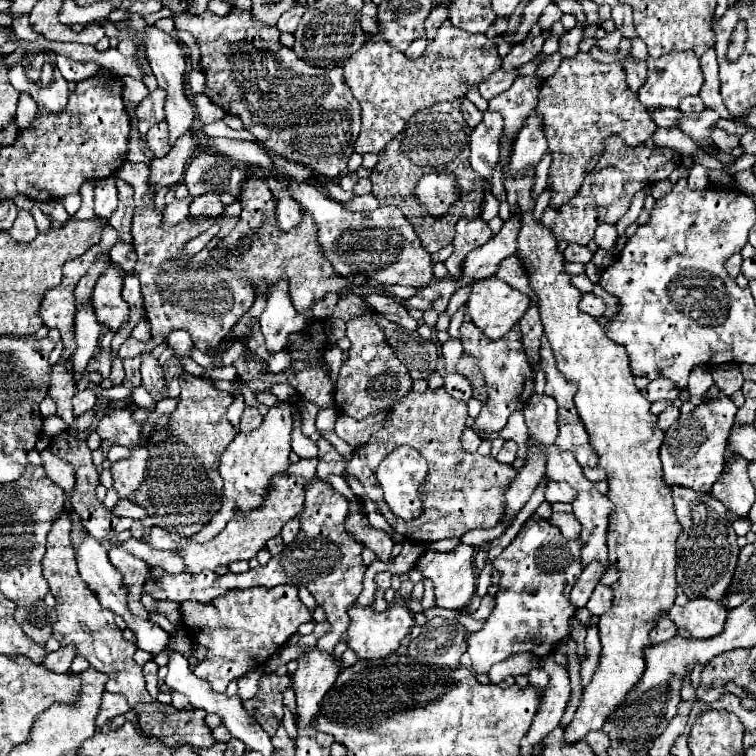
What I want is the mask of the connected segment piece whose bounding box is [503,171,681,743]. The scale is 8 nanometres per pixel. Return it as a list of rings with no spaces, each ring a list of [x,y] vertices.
[[[527,171],[521,179],[503,179],[511,211],[521,211],[523,225],[519,231],[517,253],[521,255],[529,271],[529,283],[539,297],[537,307],[545,335],[557,359],[557,369],[567,381],[579,387],[575,405],[589,433],[591,447],[599,457],[599,467],[607,473],[607,499],[613,503],[611,523],[607,527],[607,547],[609,563],[619,569],[619,579],[611,585],[613,605],[599,617],[597,623],[603,645],[599,667],[593,681],[583,689],[581,705],[563,735],[567,743],[575,743],[581,741],[591,729],[601,729],[605,719],[643,675],[643,651],[651,645],[651,625],[655,625],[659,613],[669,611],[675,601],[675,539],[681,533],[681,525],[673,513],[671,489],[663,481],[659,461],[663,431],[657,425],[657,415],[651,413],[649,401],[633,383],[629,357],[623,345],[613,343],[597,319],[585,315],[577,307],[581,291],[571,285],[569,275],[563,269],[565,259],[557,251],[557,241],[547,227],[533,219],[533,179],[535,173],[531,171]]]

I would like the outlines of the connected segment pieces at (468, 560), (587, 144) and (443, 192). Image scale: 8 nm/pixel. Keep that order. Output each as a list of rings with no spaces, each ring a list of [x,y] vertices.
[[[459,543],[453,551],[449,553],[437,553],[437,551],[425,551],[421,555],[421,559],[417,561],[415,569],[419,569],[425,577],[429,577],[435,585],[435,603],[437,607],[469,607],[471,603],[471,597],[475,595],[475,583],[477,583],[477,577],[475,577],[475,563],[473,563],[473,557],[475,557],[475,547],[471,545],[463,545]]]
[[[577,53],[571,59],[561,59],[557,71],[541,85],[535,113],[543,117],[543,133],[553,157],[547,179],[551,207],[565,205],[575,197],[583,177],[601,157],[607,135],[617,133],[627,145],[635,147],[649,139],[657,129],[651,113],[641,107],[637,93],[629,89],[623,65],[597,63],[589,53]]]
[[[445,173],[425,175],[415,187],[415,197],[427,207],[433,217],[445,215],[447,207],[455,203],[457,195],[459,187],[455,185],[455,179]]]

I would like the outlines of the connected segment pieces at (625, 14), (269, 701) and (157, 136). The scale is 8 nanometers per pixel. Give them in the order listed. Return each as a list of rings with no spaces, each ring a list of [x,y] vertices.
[[[619,3],[619,5],[615,5],[613,7],[613,21],[615,21],[615,25],[621,29],[621,33],[625,35],[625,37],[635,37],[637,33],[635,33],[635,29],[633,29],[633,21],[631,21],[631,7],[629,5],[623,5],[623,3]]]
[[[275,673],[263,675],[259,691],[253,699],[243,701],[243,709],[257,719],[257,723],[273,737],[283,717],[283,693],[291,683],[289,675],[277,677]]]
[[[165,121],[161,125],[151,127],[145,137],[147,137],[147,145],[149,145],[149,149],[153,151],[155,157],[165,157],[169,153],[171,145],[169,145],[169,139],[167,139],[167,123]]]

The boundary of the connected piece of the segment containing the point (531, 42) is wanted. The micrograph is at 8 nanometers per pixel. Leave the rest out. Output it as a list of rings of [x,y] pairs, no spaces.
[[[539,35],[539,37],[533,37],[533,39],[525,39],[523,43],[517,43],[513,45],[513,49],[503,57],[503,63],[501,63],[501,69],[505,73],[511,73],[515,71],[517,67],[521,67],[523,63],[531,61],[543,47],[545,43],[545,37]]]

